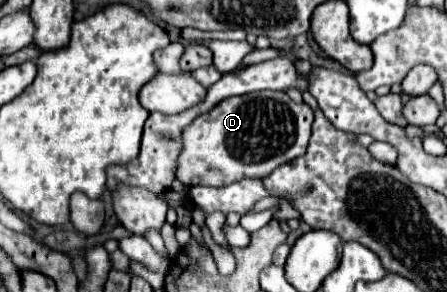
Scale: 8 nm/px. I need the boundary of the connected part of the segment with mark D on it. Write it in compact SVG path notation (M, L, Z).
M255 91L227 97L183 129L183 149L177 159L175 177L187 187L225 187L245 177L267 177L279 165L307 151L311 123L311 107L293 103L283 91Z

